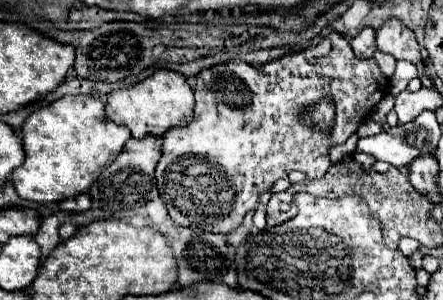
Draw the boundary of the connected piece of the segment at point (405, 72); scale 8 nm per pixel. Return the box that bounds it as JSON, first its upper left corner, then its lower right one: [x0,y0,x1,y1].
[388,61,418,95]

